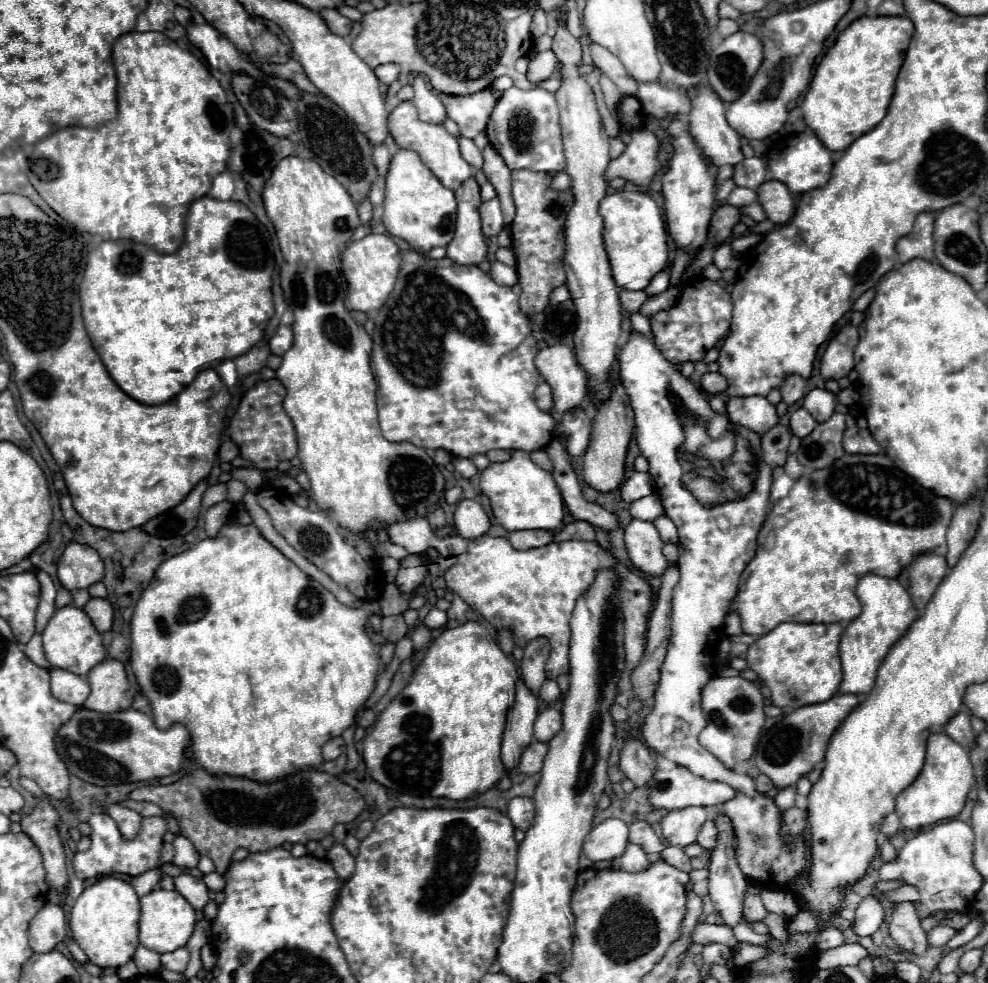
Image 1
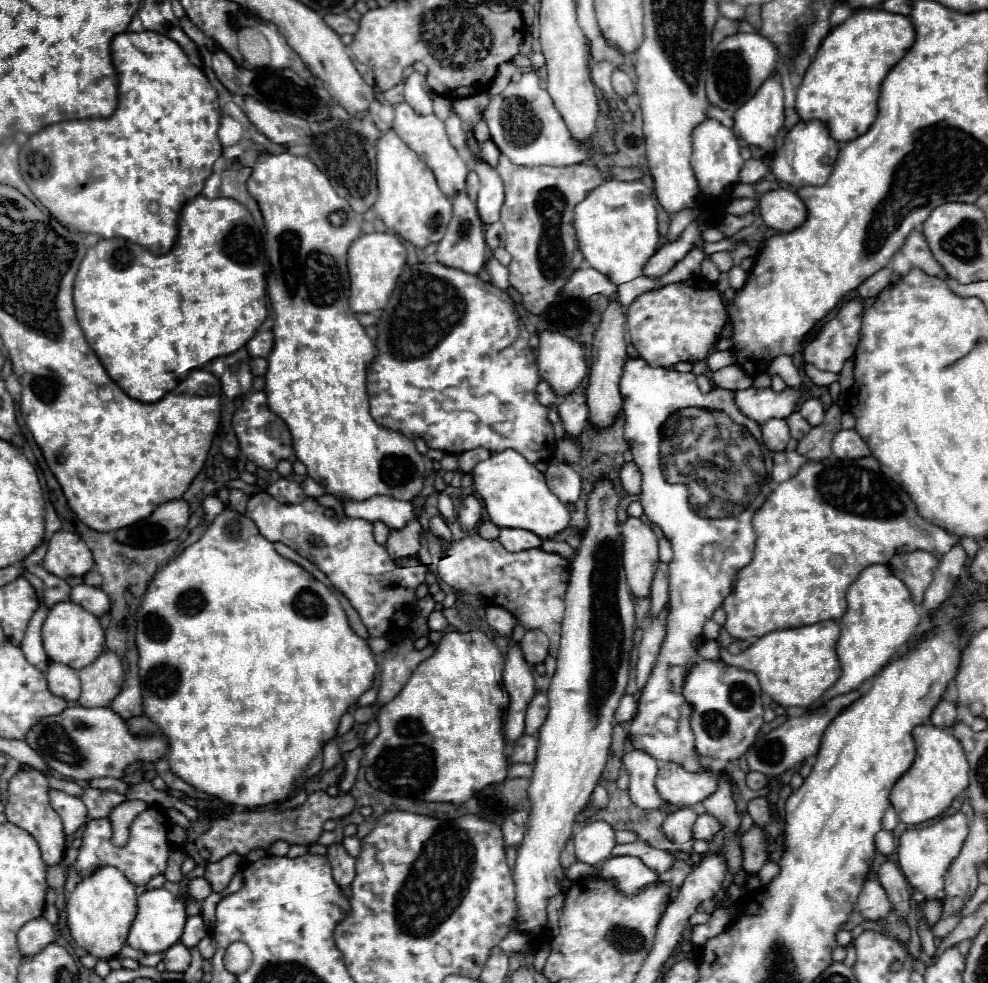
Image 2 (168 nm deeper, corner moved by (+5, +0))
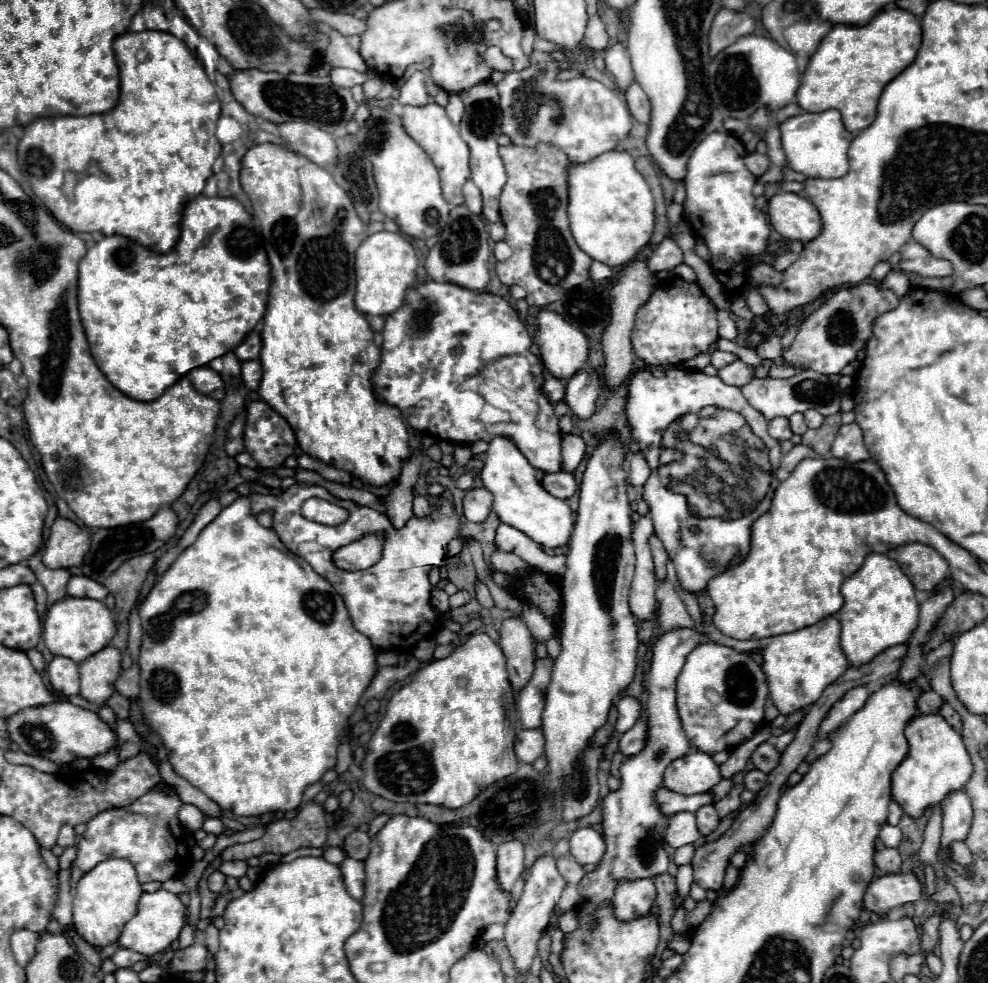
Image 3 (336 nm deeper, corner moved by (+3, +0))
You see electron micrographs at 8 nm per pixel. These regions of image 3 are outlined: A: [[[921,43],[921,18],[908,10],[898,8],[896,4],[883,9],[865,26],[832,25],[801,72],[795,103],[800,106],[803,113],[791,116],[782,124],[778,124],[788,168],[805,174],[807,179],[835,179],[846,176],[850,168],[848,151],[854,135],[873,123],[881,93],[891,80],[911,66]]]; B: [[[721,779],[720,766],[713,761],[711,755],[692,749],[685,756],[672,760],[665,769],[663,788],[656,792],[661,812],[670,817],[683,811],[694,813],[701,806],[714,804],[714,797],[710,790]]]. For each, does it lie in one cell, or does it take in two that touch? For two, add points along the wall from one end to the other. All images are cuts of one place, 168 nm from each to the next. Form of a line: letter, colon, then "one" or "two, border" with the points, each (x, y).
A: two, border (803, 111), (817, 112), (825, 108), (836, 108), (841, 113), (843, 124), (854, 134)
B: two, border (663, 788), (686, 794), (710, 791)

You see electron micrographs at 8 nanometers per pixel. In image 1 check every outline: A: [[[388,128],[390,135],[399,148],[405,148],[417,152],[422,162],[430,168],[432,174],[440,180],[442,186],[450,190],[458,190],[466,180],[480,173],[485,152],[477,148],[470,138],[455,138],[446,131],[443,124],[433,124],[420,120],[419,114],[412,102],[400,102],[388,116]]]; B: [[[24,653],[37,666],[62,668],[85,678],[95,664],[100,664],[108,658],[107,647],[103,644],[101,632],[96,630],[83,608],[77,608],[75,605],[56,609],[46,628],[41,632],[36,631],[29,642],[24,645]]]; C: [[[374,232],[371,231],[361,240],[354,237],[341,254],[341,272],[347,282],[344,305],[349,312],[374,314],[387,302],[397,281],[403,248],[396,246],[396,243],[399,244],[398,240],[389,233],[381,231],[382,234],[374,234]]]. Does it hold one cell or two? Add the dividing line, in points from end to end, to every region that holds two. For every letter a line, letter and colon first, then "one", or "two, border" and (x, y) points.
A: two, border (458, 139), (458, 149), (461, 156), (477, 172)
B: two, border (40, 632), (45, 658), (51, 666)
C: one

